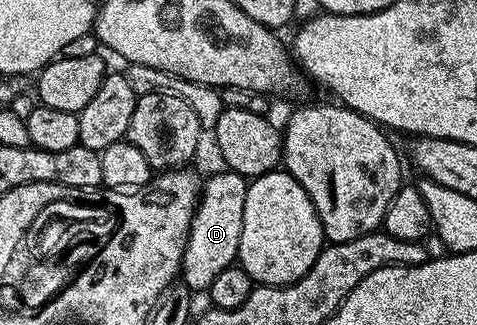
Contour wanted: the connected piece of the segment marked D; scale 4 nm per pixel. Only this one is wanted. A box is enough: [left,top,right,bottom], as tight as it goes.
[180,170,248,293]

